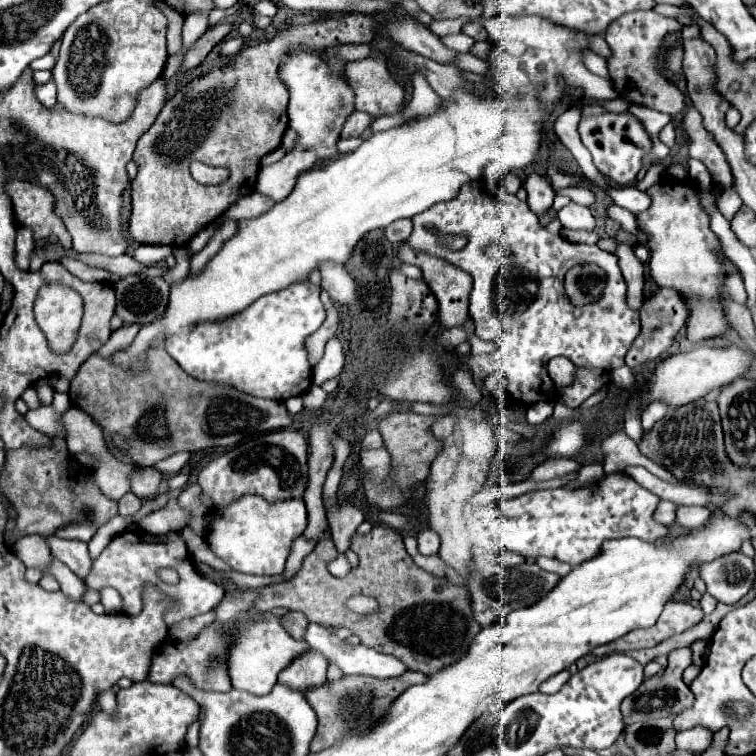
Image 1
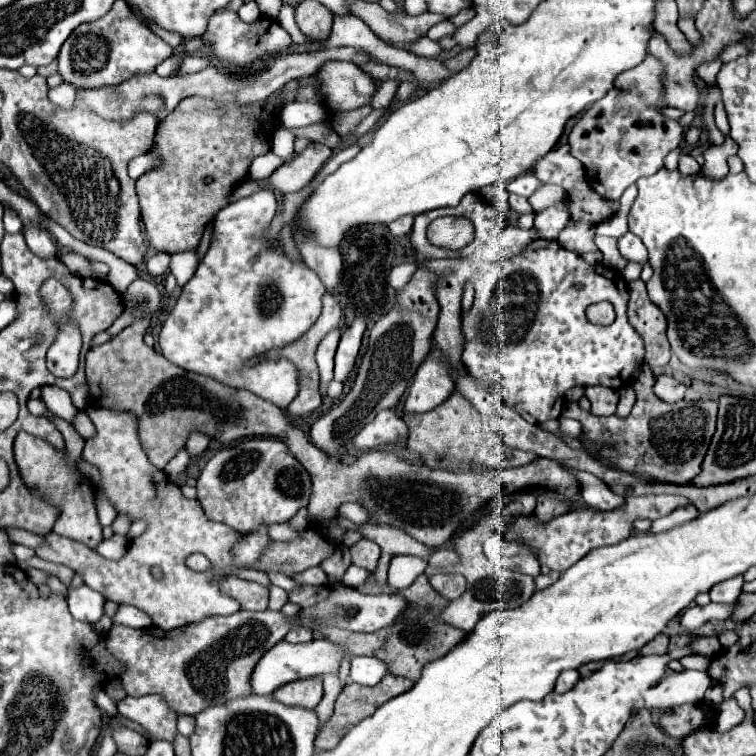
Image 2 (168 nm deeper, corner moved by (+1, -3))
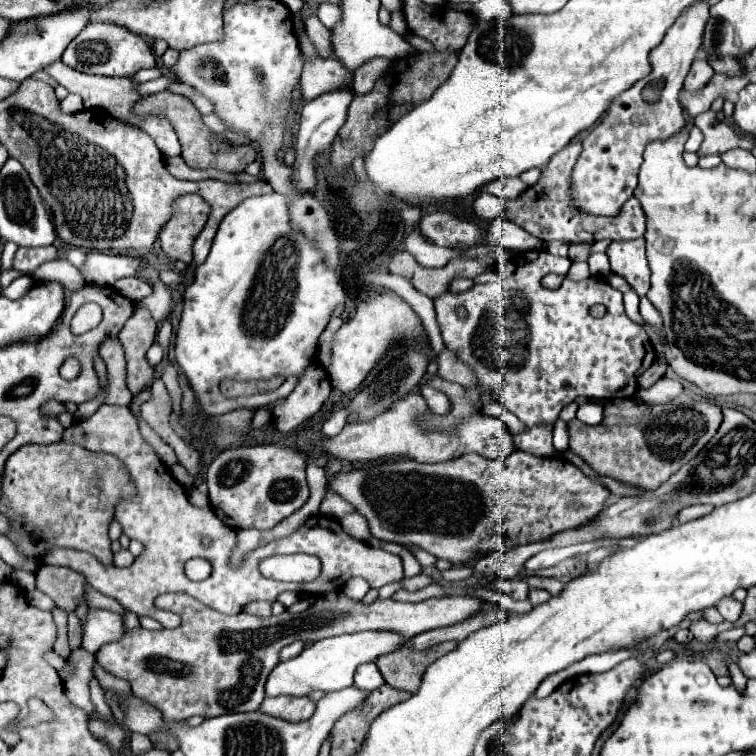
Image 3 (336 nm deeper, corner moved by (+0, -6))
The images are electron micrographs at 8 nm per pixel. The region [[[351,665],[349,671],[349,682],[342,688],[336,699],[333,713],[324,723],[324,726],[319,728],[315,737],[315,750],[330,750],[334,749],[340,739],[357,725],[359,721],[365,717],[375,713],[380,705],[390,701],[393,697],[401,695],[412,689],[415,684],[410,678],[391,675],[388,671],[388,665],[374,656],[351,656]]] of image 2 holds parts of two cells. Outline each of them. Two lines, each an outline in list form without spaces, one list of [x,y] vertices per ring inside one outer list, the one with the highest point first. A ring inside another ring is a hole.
[[[351,656],[349,682],[364,686],[377,685],[386,674],[388,665],[374,656]]]
[[[386,674],[380,683],[373,686],[364,686],[362,684],[348,682],[348,684],[342,688],[342,692],[339,693],[336,699],[333,713],[327,718],[324,726],[321,726],[316,734],[314,743],[315,750],[334,749],[334,747],[338,745],[338,742],[340,742],[340,739],[342,739],[354,725],[357,725],[359,721],[362,721],[365,717],[373,715],[376,709],[386,703],[386,701],[390,701],[393,697],[408,692],[414,684],[415,682],[410,678],[391,674]]]

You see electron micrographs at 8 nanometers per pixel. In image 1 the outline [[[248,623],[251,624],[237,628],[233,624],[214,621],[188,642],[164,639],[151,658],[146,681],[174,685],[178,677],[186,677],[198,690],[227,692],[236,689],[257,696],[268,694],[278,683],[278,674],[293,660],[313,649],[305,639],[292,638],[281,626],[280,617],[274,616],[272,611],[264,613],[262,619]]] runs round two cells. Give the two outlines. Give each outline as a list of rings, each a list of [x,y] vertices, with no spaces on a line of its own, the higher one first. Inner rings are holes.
[[[272,611],[264,613],[264,618],[249,620],[243,626],[233,626],[235,642],[228,654],[228,674],[231,677],[233,689],[243,690],[261,696],[268,694],[276,683],[278,674],[287,668],[293,660],[306,652],[312,651],[308,641],[296,640],[285,631],[280,624],[280,617],[274,616]]]
[[[217,621],[205,626],[195,638],[188,642],[164,639],[151,658],[151,666],[146,681],[153,684],[174,685],[178,677],[186,677],[192,686],[203,691],[232,691],[233,685],[228,674],[228,654],[235,642],[233,624]]]

